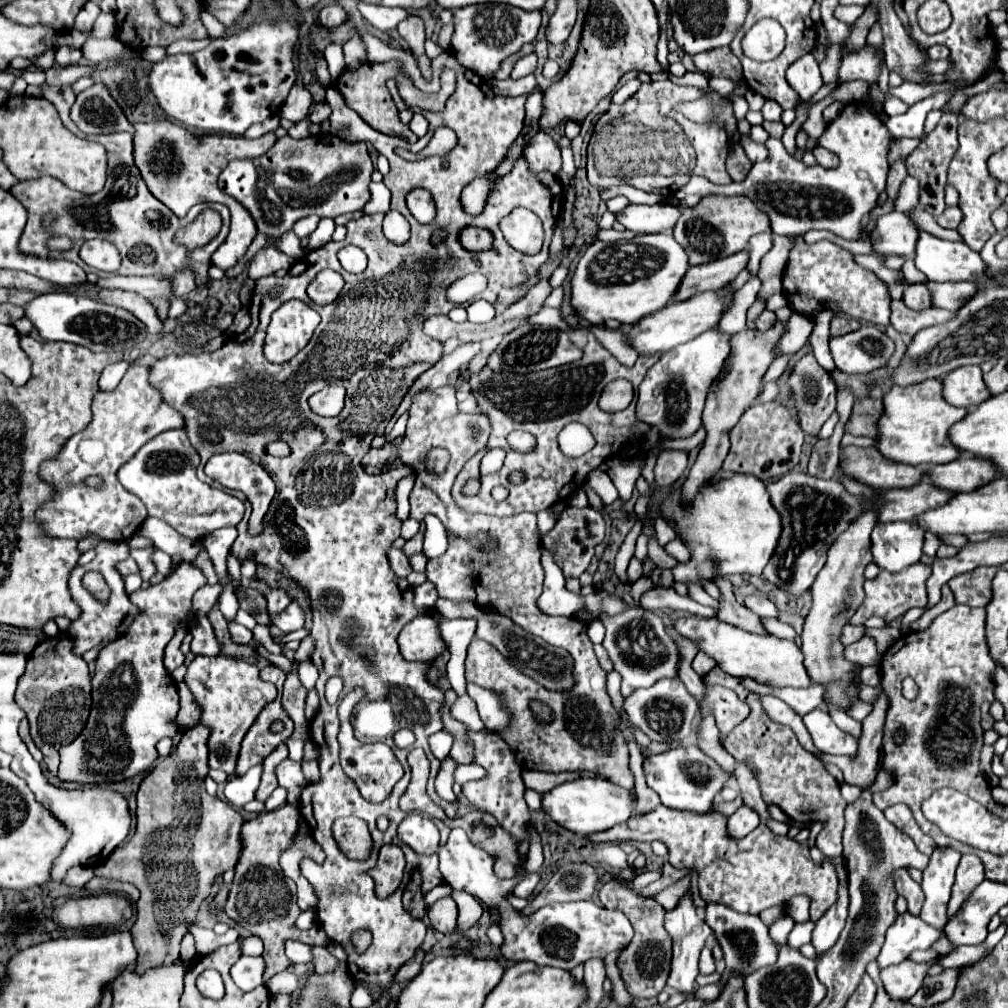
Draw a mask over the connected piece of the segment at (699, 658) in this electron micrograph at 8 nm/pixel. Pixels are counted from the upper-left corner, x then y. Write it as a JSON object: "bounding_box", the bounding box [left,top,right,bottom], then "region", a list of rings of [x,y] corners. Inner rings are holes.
{"bounding_box":[694,653,714,673],"region":[[[698,653],[694,659],[696,659],[696,667],[694,669],[698,673],[708,673],[714,667],[714,659],[710,655],[706,655],[706,653]]]}

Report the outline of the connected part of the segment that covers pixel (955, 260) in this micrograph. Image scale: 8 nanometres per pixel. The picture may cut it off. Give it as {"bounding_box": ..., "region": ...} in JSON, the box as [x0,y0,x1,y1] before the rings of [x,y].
{"bounding_box":[914,231,986,281],"region":[[[926,231],[918,233],[914,263],[926,277],[934,277],[934,281],[936,275],[944,275],[946,281],[974,281],[986,269],[980,255],[964,243],[944,241]]]}

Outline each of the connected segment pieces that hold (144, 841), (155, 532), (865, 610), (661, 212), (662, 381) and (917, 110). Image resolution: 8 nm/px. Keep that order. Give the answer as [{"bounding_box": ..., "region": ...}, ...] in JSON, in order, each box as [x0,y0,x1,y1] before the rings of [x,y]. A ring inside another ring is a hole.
[{"bounding_box":[96,725,246,975],"region":[[[194,725],[192,729],[184,731],[176,751],[160,759],[154,765],[154,769],[142,779],[136,793],[138,799],[136,833],[128,839],[128,843],[122,843],[102,865],[96,867],[98,877],[128,881],[140,889],[140,899],[136,903],[138,919],[130,931],[134,935],[134,945],[138,949],[138,965],[136,965],[138,975],[146,973],[152,967],[164,967],[180,961],[180,943],[184,935],[190,933],[188,929],[194,923],[200,905],[208,897],[214,879],[220,873],[234,869],[240,859],[242,851],[240,829],[246,823],[246,817],[236,809],[232,809],[226,801],[210,797],[204,791],[204,779],[208,775],[206,735],[208,731],[204,731],[202,725]]]},{"bounding_box":[138,517,202,563],"region":[[[148,517],[146,523],[138,529],[138,533],[152,539],[154,545],[160,551],[168,553],[170,557],[180,555],[182,563],[194,561],[196,555],[202,551],[202,543],[198,539],[188,539],[188,537],[176,533],[166,521],[156,519],[156,517]]]},{"bounding_box":[850,561,932,625],"region":[[[922,561],[910,565],[908,569],[900,571],[900,573],[888,573],[888,571],[880,571],[880,575],[872,581],[866,581],[866,599],[862,603],[862,607],[858,607],[858,611],[854,613],[854,619],[850,619],[852,625],[864,625],[864,621],[872,615],[882,617],[886,623],[894,621],[896,617],[904,615],[908,609],[912,607],[924,607],[926,605],[926,579],[930,577],[932,569],[928,565],[924,565]]]},{"bounding_box":[618,203,682,233],"region":[[[670,203],[658,205],[628,205],[618,213],[618,221],[634,233],[660,233],[674,229],[682,211]]]},{"bounding_box":[636,329,730,437],"region":[[[718,329],[706,331],[692,341],[666,351],[662,359],[648,369],[640,385],[640,397],[636,403],[638,419],[656,427],[662,437],[692,437],[702,425],[706,387],[720,373],[728,353],[730,335],[720,333]]]},{"bounding_box":[886,93,952,139],"region":[[[944,93],[944,95],[932,95],[927,97],[911,107],[898,117],[890,117],[886,121],[886,127],[890,131],[892,137],[916,137],[922,139],[924,137],[924,119],[928,115],[928,111],[932,109],[942,109],[946,105],[946,101],[950,101],[952,93]]]}]

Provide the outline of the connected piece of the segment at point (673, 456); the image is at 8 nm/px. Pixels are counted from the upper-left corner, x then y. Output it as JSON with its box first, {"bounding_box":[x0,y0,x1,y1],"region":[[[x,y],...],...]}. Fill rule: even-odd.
{"bounding_box":[654,451,688,489],"region":[[[662,451],[656,459],[654,479],[658,487],[666,489],[684,477],[688,467],[688,451]]]}

